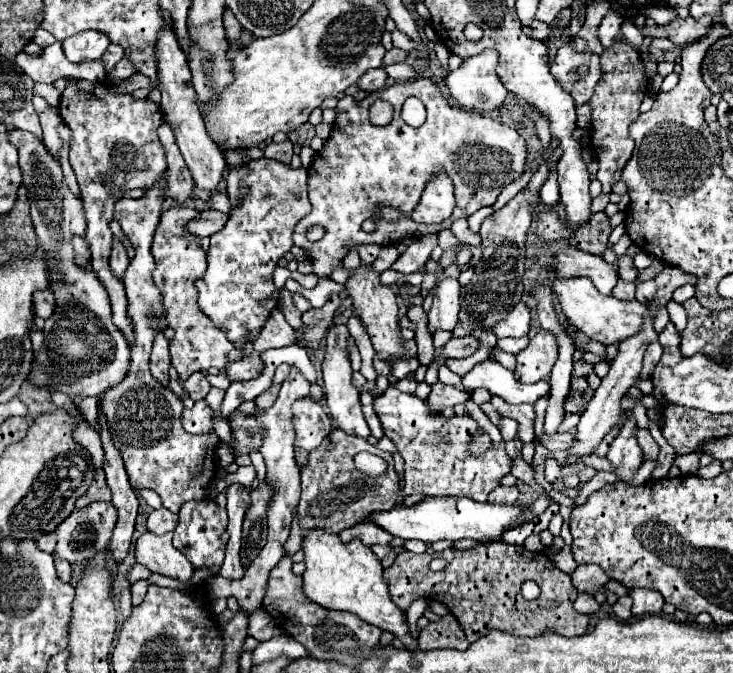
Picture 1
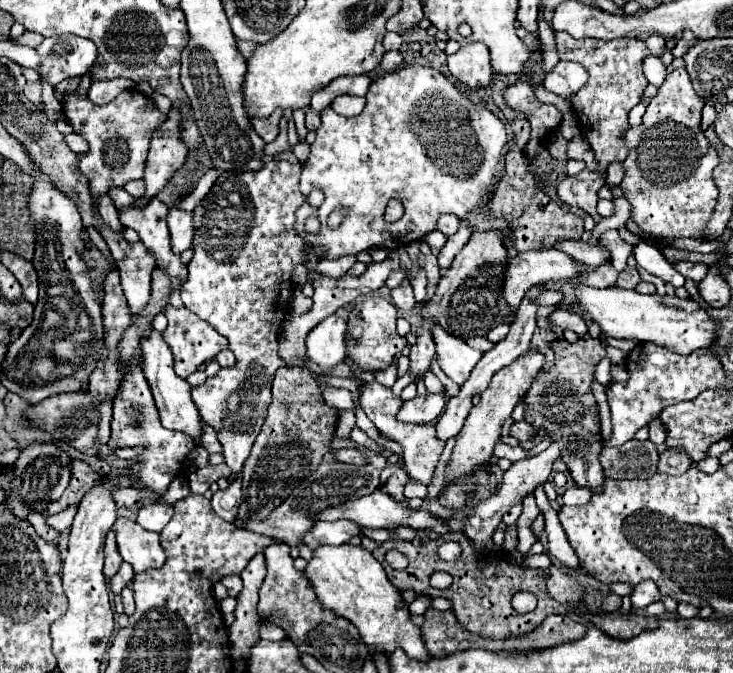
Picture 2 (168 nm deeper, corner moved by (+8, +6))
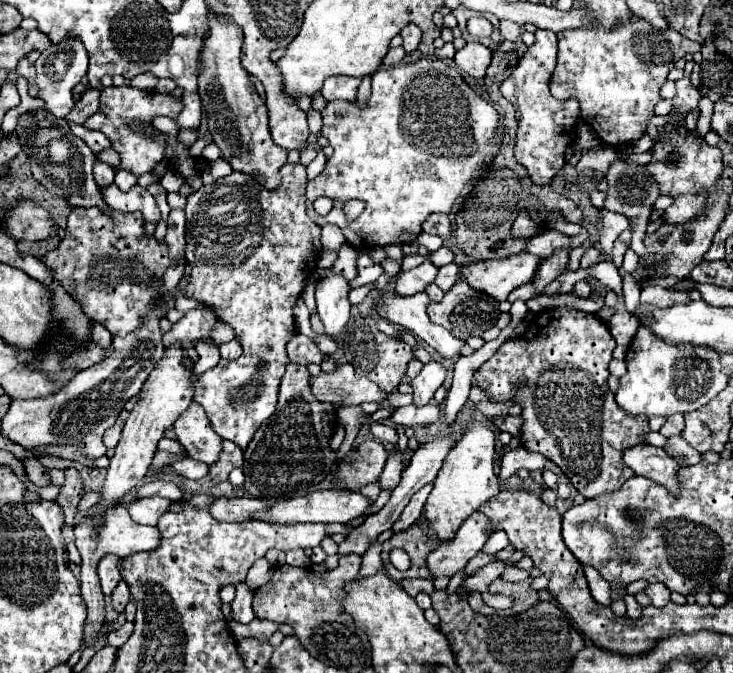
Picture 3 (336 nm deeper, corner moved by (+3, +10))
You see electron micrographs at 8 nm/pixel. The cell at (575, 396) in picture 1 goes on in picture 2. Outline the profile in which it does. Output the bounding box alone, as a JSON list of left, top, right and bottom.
[524,334,606,492]

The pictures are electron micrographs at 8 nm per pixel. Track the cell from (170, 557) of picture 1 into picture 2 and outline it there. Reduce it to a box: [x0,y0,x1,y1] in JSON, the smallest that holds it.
[112,518,166,574]

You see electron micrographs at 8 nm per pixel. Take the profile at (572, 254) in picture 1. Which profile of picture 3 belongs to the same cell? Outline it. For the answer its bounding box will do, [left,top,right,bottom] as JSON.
[459,254,539,302]

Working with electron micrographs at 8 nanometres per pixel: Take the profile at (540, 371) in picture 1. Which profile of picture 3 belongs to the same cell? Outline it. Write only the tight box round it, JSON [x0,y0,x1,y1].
[423,418,499,542]

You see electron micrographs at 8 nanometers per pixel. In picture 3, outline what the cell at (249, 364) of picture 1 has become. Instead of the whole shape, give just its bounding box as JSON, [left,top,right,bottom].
[219,340,243,360]

